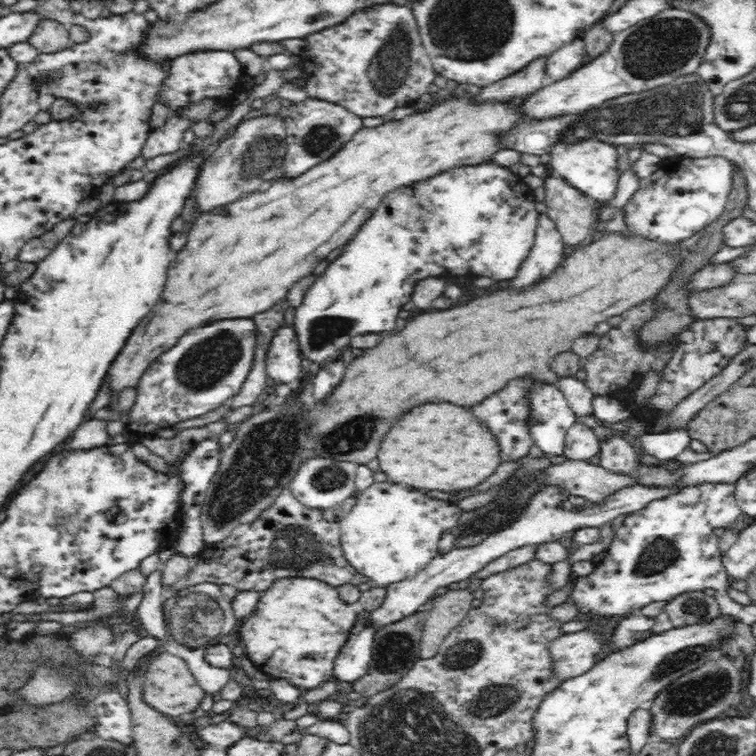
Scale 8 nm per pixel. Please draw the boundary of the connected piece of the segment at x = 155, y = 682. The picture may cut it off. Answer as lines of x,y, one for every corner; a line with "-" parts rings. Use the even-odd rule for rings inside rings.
162,649
157,656
151,658
147,668
143,690
144,700
148,700
147,703
152,704
152,708
175,719
184,720
186,714
190,718
191,713
202,704
205,690
198,686
198,681
194,680
184,659

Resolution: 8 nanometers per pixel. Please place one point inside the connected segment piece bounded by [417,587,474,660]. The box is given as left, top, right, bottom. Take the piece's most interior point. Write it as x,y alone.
450,610

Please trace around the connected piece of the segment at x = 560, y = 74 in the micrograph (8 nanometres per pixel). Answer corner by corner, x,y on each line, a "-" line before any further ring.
576,38
553,50
548,58
546,72
550,81
559,81
578,70
587,60
584,40

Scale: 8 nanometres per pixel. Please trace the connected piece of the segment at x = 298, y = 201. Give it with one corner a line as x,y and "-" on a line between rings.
520,96
514,100
450,98
428,108
426,112
413,112
401,120
390,118
372,128
362,127
353,136
352,142
348,142
348,148
336,156
336,160
328,160
328,164
311,168
312,172
308,170
296,180
274,184
266,192
254,192
248,198
236,200
228,206
212,208
208,214
200,211
200,216
194,220
192,230
188,232
186,246
176,254
176,264
170,266
164,294
112,362
102,390
110,390
108,396
136,390
142,376
145,376
144,372
162,354
172,350
188,330
208,326
210,322
224,318
252,318
268,312
274,304
286,298
288,290
298,280
312,274
314,266
318,266
328,252
344,246
356,234
356,228
360,228
372,214
386,192
426,180
452,166
484,164
494,160
498,152
506,150
506,138
512,134
512,130
532,119
526,111
528,98
530,96

